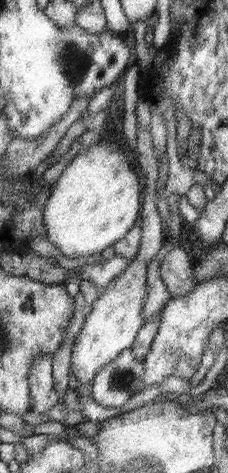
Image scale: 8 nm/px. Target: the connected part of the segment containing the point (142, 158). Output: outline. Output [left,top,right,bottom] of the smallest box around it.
[71,124,165,384]

